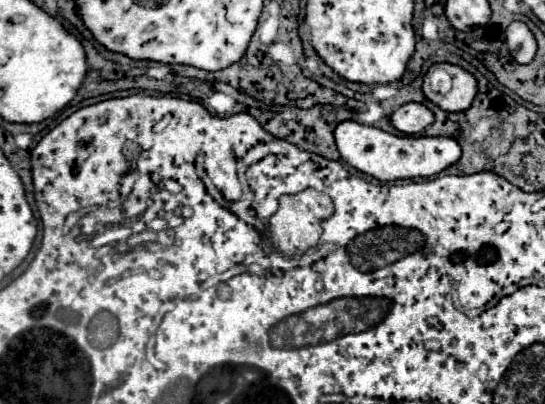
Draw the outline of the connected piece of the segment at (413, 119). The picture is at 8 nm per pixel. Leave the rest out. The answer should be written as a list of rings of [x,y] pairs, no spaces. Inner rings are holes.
[[[408,102],[404,106],[400,106],[392,116],[390,122],[396,130],[404,132],[404,134],[418,134],[422,132],[428,124],[434,122],[432,112],[418,102]]]

